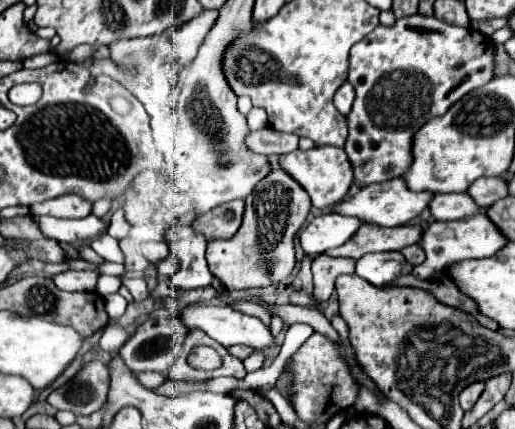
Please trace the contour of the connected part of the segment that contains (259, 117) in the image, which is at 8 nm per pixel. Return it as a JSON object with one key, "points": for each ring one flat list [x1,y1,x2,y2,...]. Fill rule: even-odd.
{"points":[[253,107,247,115,247,123,249,123,249,129,263,129,267,127,267,113,259,107]]}

